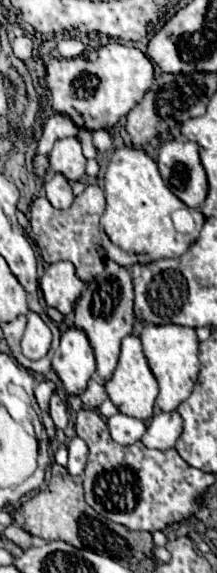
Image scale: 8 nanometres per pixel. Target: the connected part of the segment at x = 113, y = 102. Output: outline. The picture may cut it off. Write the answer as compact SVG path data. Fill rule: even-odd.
M110 42L100 48L98 60L84 56L54 58L44 64L44 80L50 90L50 106L54 112L68 116L78 128L96 132L112 130L144 96L154 82L152 62L138 48L128 48L120 42Z

